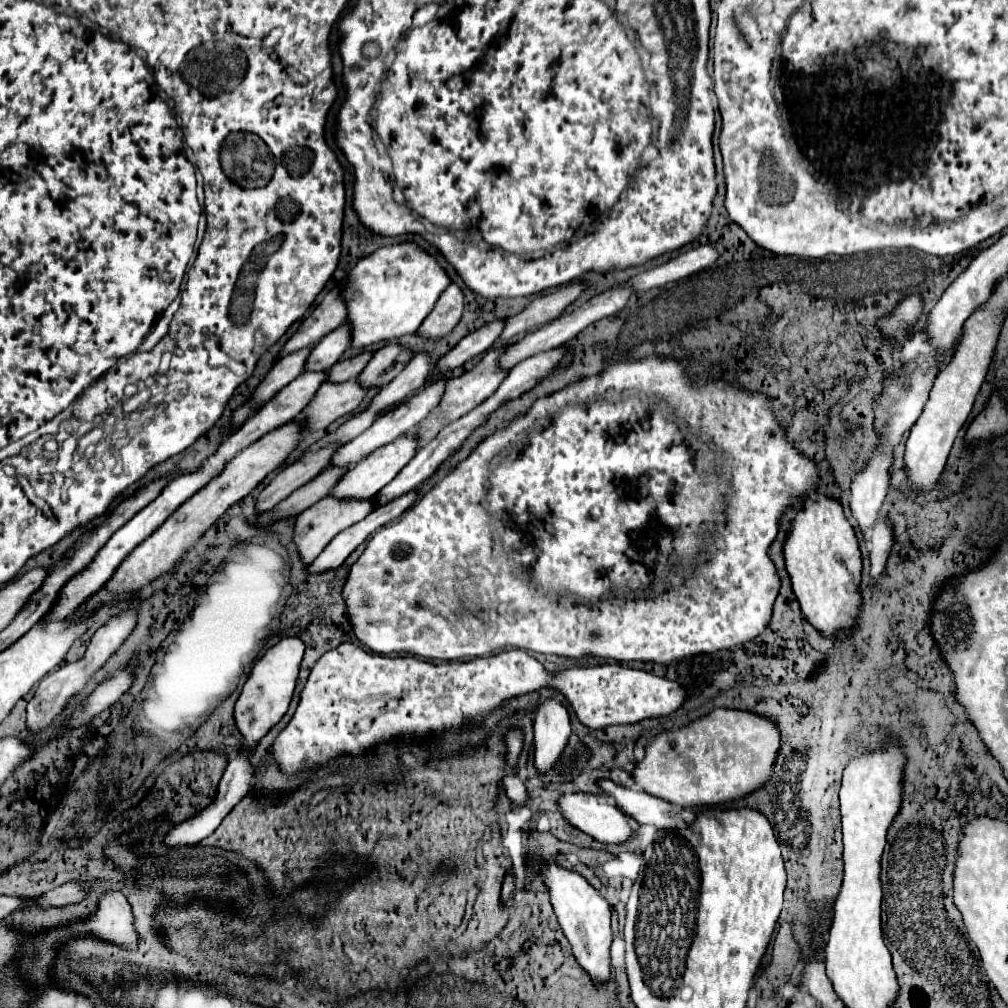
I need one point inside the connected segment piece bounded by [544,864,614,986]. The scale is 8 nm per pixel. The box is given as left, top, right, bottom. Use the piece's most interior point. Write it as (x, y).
(584, 916)

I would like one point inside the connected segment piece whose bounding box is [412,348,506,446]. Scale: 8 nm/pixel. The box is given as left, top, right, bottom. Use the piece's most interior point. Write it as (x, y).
(462, 394)

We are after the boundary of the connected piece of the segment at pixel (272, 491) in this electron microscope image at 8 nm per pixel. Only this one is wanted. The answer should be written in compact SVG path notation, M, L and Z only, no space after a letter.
M324 448L320 452L304 456L304 460L298 460L290 466L284 466L274 476L274 480L270 480L270 484L258 494L256 510L262 514L268 508L274 508L278 502L288 498L294 490L298 490L300 486L304 486L306 482L316 478L328 466L330 456L334 454L334 450L336 448Z

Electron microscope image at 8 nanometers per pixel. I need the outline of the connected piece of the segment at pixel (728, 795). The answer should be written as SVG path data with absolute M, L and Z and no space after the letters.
M716 708L678 732L664 732L646 746L646 756L632 776L648 794L680 808L718 806L760 790L772 778L780 750L782 734L776 720L750 710Z

